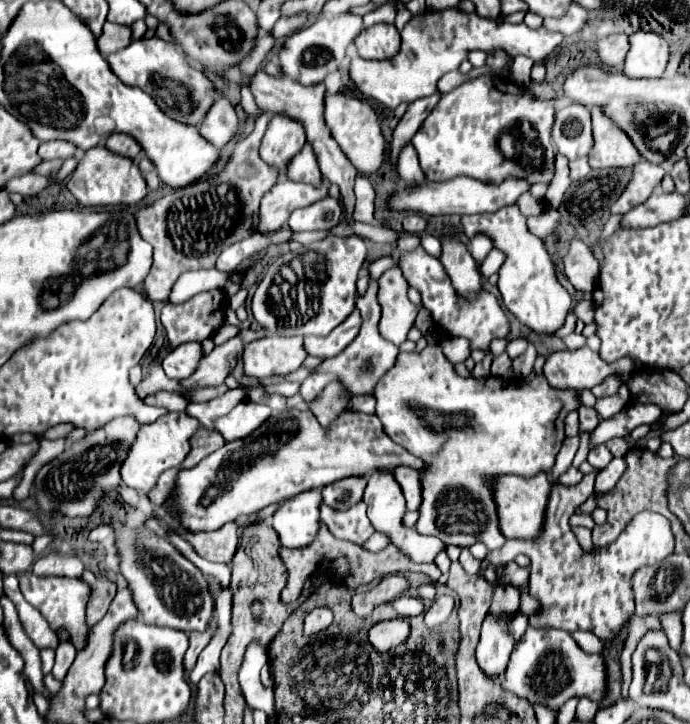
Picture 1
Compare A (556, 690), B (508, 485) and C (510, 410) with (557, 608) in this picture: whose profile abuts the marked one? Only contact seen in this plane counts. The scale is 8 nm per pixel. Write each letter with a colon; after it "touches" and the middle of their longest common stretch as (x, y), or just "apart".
A: touches (553, 628)
B: touches (543, 520)
C: touches (498, 547)

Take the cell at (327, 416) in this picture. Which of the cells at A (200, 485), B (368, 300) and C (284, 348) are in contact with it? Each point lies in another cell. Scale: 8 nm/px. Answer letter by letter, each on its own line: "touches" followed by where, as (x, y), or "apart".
A: touches (330, 422)
B: touches (329, 383)
C: apart

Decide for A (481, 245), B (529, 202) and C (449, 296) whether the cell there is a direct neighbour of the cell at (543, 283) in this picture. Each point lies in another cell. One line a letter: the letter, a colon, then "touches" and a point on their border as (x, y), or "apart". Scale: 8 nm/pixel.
A: touches (488, 237)
B: touches (520, 210)
C: touches (506, 311)

